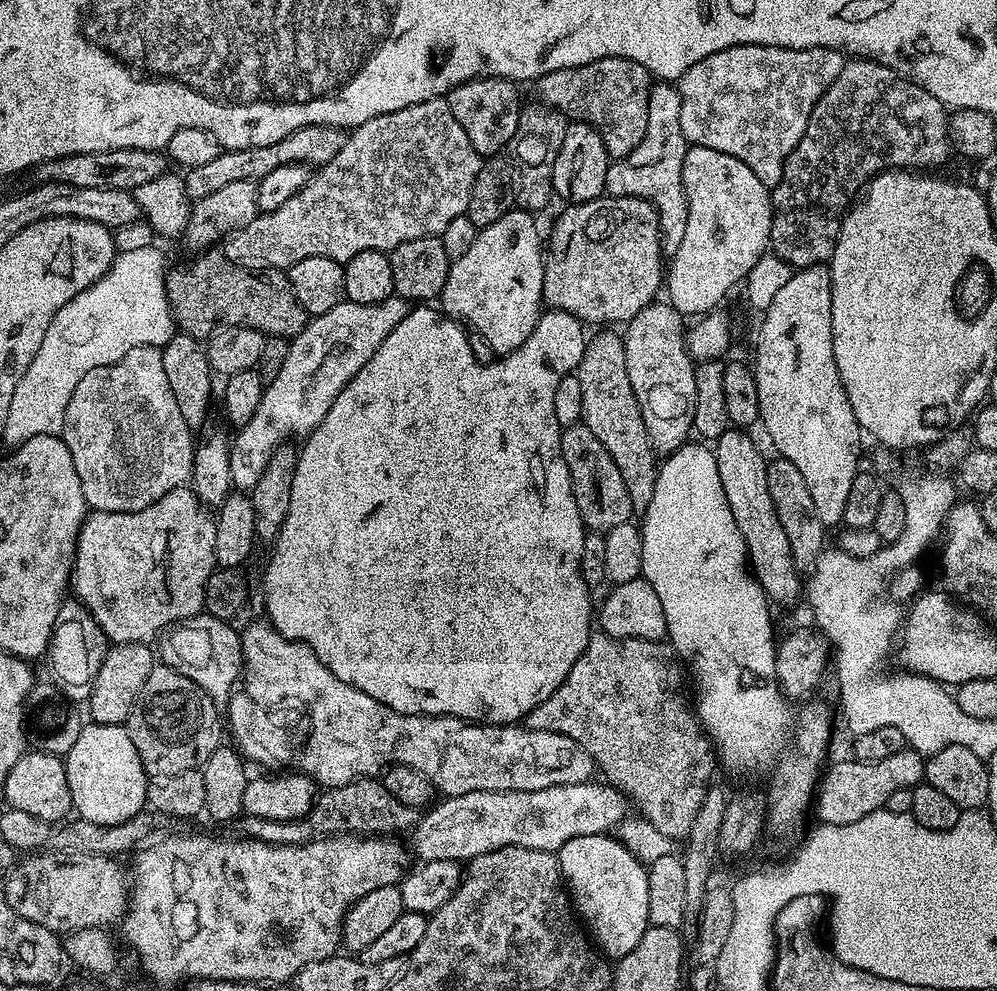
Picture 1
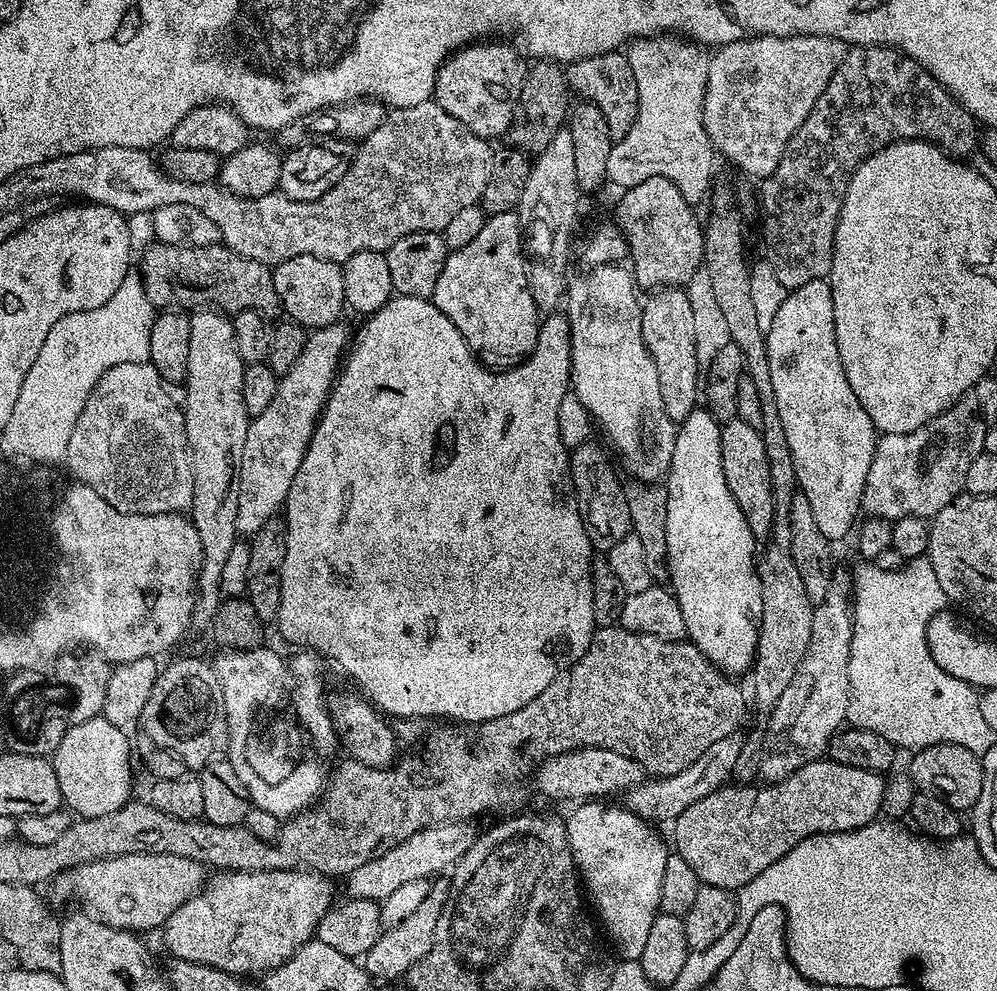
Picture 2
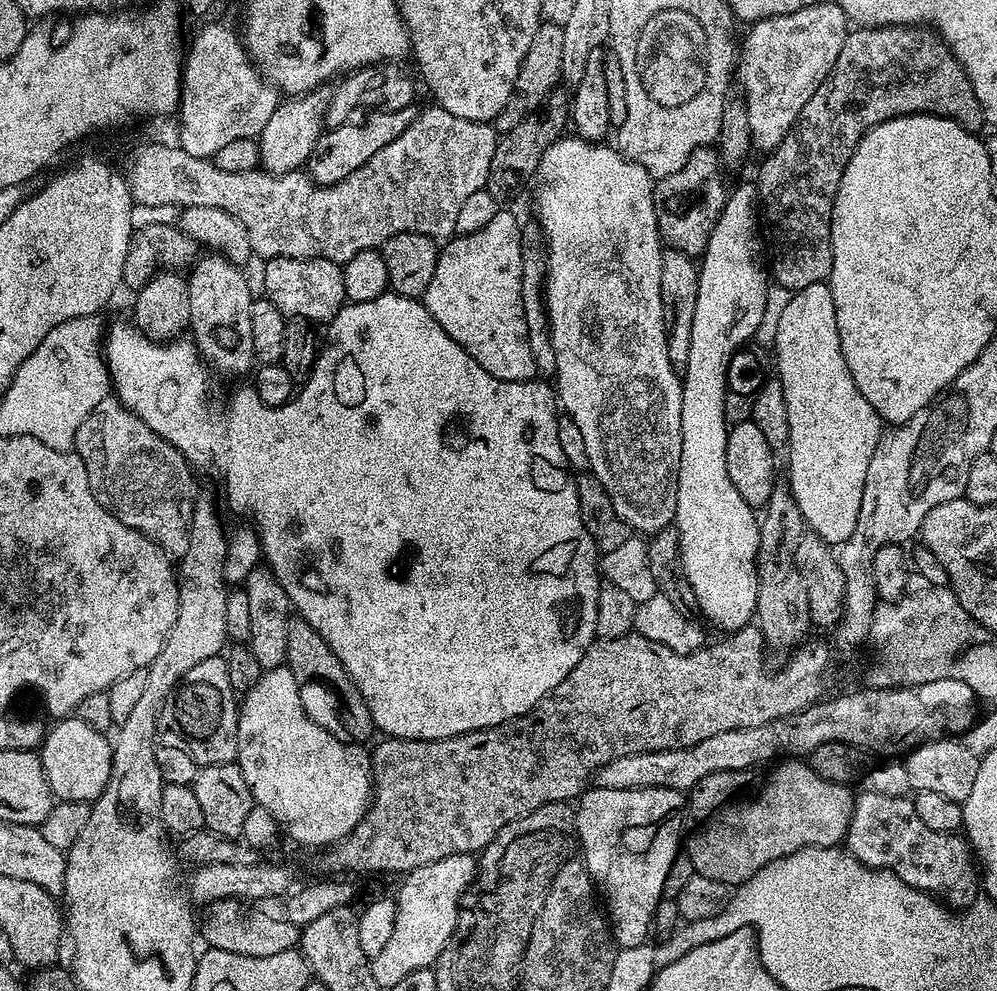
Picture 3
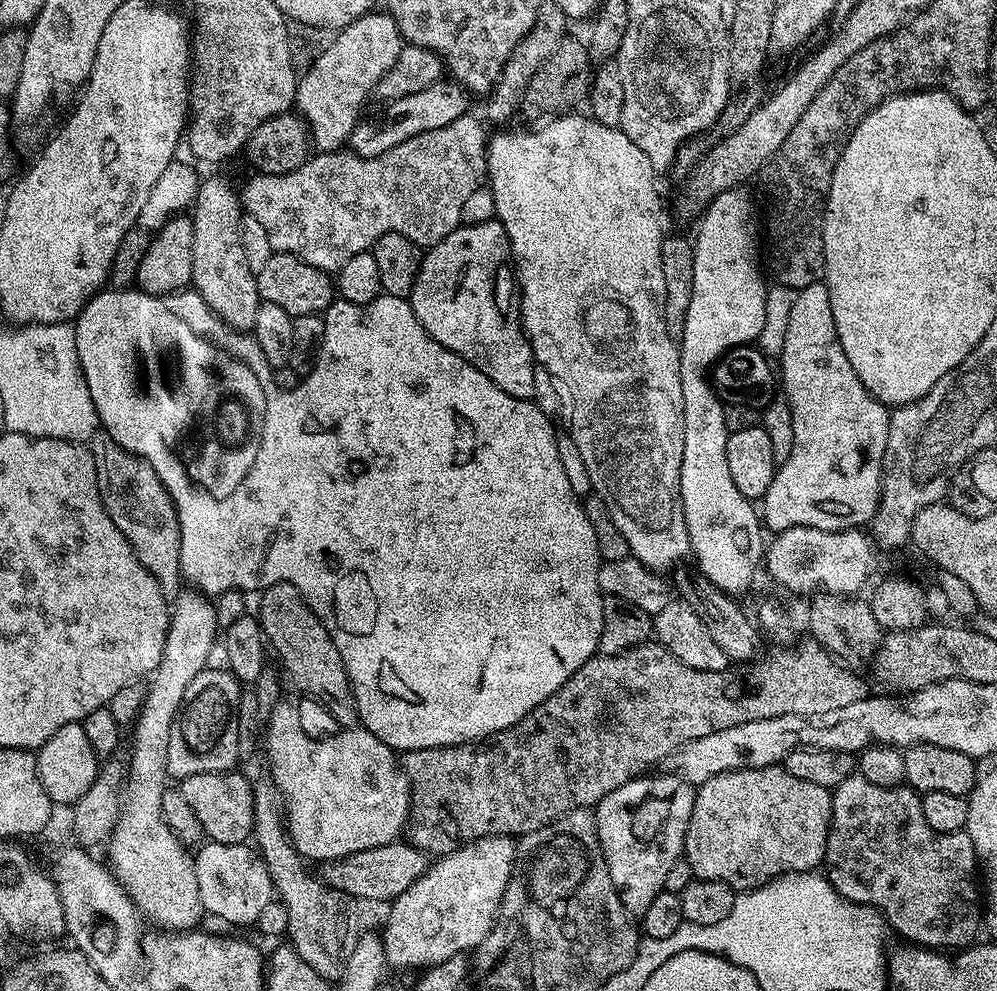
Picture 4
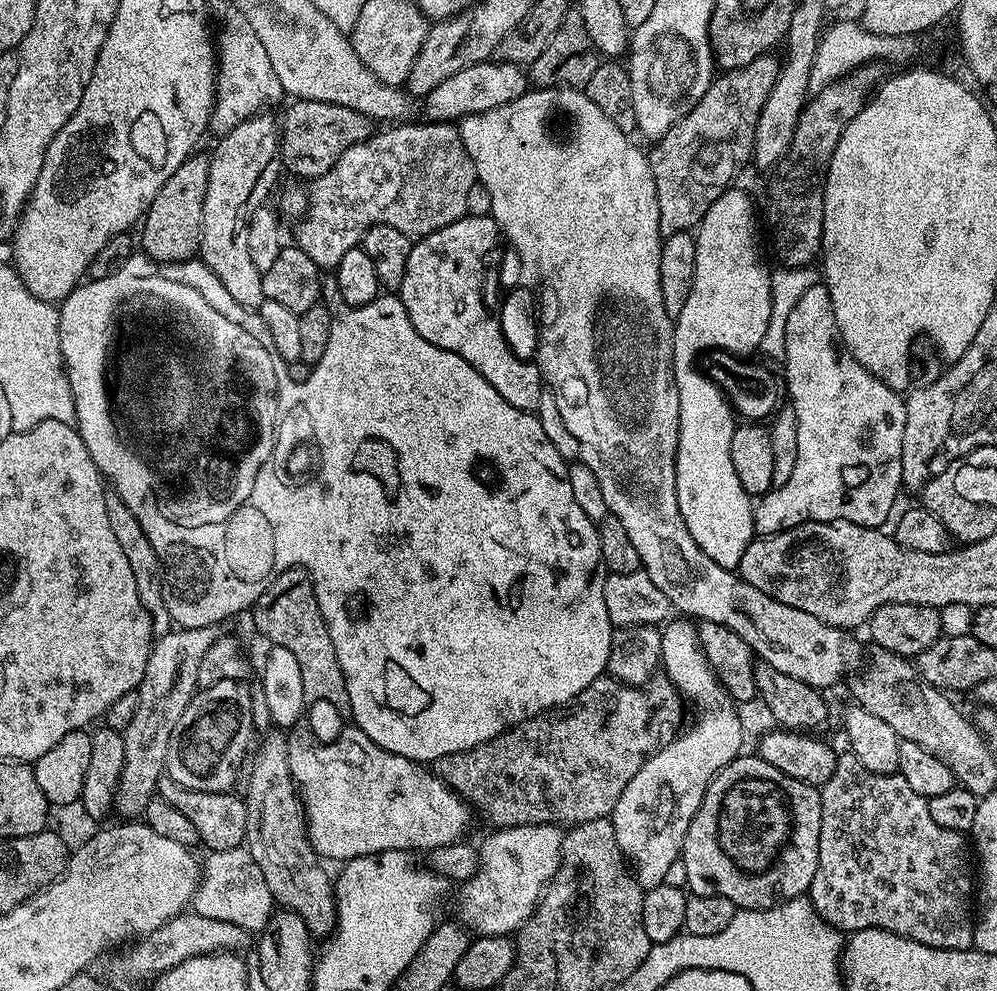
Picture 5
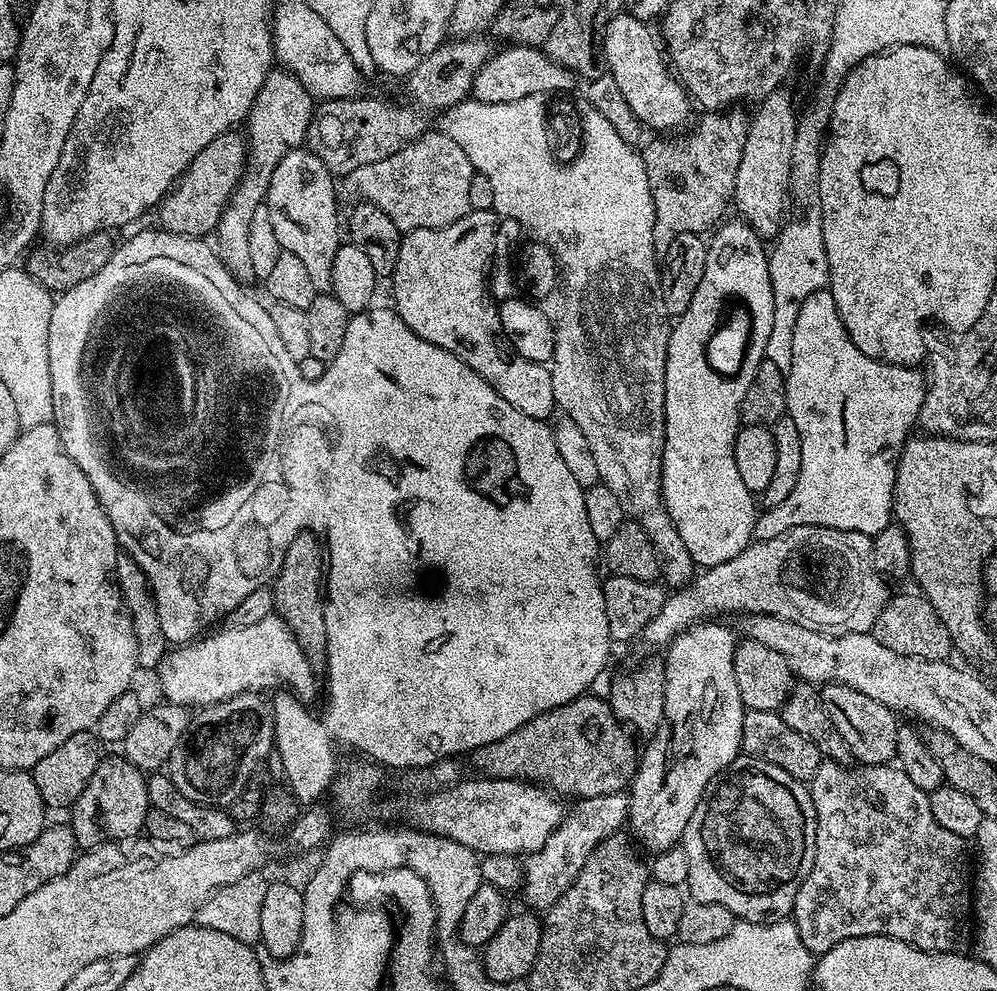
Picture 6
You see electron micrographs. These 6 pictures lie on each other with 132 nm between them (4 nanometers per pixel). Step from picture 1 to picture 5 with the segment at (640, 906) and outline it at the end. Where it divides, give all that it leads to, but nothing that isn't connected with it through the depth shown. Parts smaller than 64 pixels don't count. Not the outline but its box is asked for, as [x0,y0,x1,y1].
[610,618,744,890]

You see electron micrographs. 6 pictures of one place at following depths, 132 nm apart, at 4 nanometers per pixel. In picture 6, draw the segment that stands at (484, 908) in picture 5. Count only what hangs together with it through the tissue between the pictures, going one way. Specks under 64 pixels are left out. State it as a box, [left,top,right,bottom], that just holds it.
[522,792,628,910]

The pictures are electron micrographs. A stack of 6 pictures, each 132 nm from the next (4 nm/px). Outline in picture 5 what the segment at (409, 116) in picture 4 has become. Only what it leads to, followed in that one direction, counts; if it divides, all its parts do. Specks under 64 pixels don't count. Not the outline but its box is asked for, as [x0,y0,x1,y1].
[423,59,530,122]

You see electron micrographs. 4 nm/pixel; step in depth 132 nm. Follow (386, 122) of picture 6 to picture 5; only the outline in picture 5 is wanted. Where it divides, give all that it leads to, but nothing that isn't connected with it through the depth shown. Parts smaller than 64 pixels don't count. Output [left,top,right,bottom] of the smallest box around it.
[280,100,374,182]

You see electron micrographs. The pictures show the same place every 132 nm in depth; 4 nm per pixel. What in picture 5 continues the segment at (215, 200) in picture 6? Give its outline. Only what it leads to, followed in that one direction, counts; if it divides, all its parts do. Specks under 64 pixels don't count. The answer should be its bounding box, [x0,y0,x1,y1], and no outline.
[138,155,211,264]

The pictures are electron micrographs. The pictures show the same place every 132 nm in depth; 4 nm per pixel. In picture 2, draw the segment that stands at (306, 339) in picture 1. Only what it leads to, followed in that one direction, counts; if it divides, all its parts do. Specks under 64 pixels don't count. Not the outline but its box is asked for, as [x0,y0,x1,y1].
[235,322,352,535]

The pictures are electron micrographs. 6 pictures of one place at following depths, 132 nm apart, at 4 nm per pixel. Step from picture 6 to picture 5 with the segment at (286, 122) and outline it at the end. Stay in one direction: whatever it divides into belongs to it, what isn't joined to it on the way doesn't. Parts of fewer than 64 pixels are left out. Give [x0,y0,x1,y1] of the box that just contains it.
[199,114,282,309]

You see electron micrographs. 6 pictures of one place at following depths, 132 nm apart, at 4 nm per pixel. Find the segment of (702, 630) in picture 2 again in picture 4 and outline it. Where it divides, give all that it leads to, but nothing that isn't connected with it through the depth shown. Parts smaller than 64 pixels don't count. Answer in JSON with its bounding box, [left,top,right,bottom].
[678,186,769,594]

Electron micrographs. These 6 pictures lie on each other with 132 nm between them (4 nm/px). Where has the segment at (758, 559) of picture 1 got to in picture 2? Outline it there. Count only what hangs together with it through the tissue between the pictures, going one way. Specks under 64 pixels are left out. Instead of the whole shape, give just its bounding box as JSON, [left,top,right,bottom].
[720,418,776,538]

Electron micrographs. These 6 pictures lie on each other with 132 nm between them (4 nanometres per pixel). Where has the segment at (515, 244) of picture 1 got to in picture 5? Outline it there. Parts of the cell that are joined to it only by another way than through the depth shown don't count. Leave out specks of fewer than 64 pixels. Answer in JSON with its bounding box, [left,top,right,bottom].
[398,215,546,412]

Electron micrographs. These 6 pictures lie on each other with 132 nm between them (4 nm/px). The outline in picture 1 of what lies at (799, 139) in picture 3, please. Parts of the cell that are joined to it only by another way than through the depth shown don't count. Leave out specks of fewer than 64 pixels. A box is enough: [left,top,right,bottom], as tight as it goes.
[771,59,953,270]

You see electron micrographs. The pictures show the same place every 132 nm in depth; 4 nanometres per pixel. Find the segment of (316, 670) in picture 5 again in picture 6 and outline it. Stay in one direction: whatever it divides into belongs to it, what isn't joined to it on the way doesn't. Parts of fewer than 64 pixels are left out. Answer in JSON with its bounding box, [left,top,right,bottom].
[274,532,328,669]

